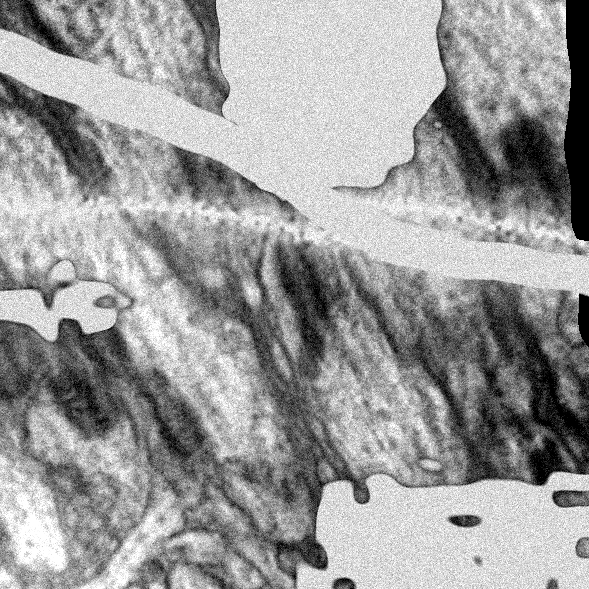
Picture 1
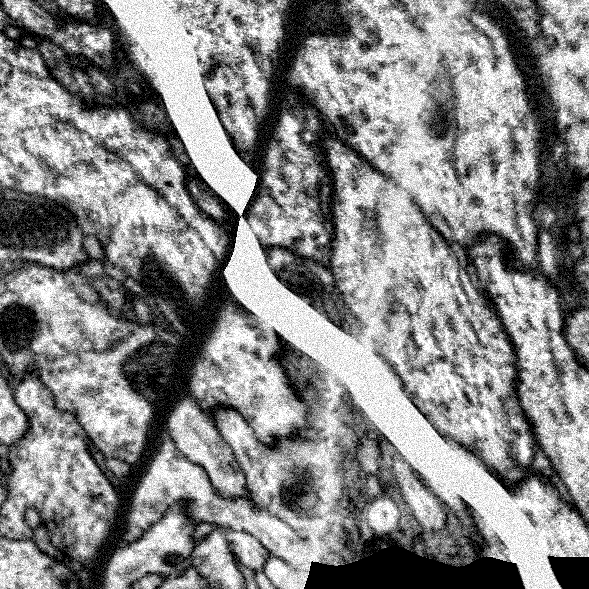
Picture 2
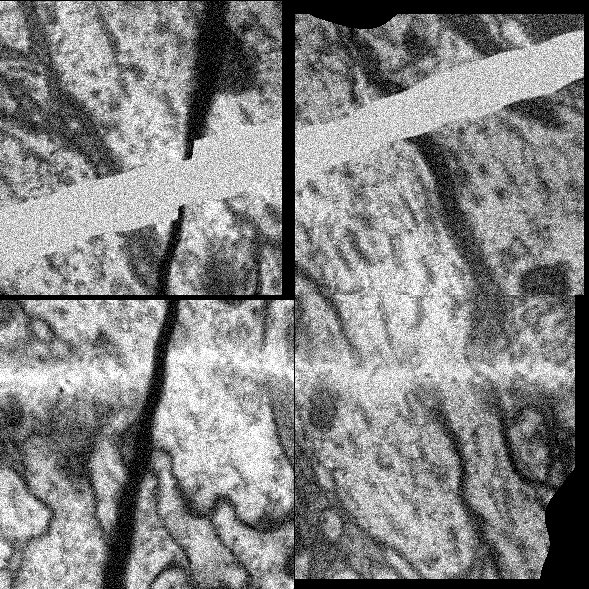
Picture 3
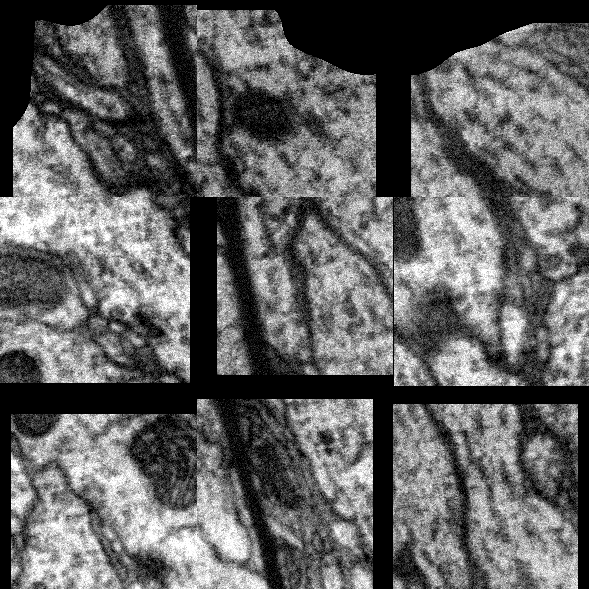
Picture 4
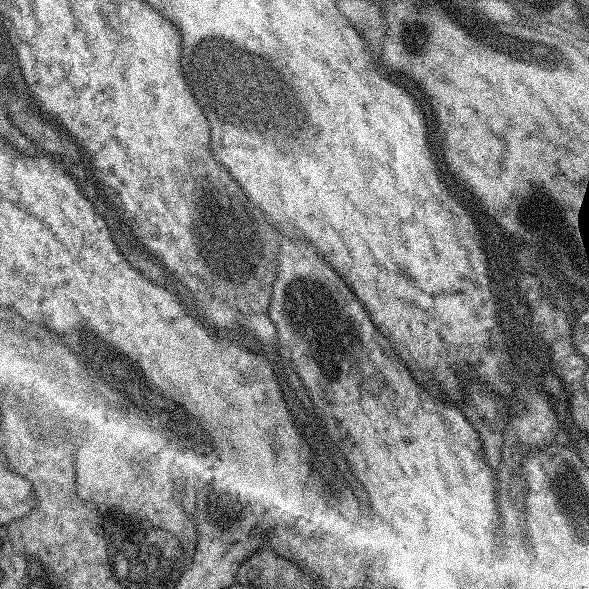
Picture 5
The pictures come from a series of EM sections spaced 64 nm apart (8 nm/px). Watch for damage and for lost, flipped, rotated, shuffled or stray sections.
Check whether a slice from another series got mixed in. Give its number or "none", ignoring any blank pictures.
none

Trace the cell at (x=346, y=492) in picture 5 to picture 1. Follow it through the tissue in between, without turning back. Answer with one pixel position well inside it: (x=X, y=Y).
(x=327, y=474)

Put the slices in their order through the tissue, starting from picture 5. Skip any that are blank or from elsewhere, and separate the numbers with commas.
5, 1, 3, 2, 4

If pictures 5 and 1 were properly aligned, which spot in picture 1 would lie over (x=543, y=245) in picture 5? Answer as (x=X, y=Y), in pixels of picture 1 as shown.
(x=530, y=186)

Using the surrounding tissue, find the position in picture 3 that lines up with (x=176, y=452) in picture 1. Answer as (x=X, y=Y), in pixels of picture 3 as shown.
(x=192, y=513)

